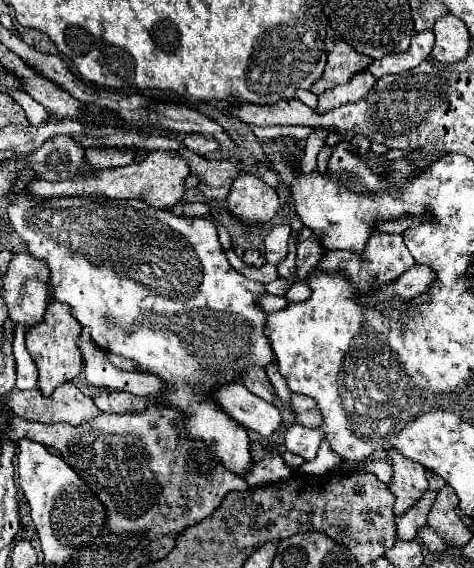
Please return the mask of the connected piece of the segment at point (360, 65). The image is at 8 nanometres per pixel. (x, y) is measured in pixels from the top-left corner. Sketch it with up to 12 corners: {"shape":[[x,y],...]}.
{"shape":[[337,41],[327,67],[313,83],[315,95],[347,83],[373,63]]}

